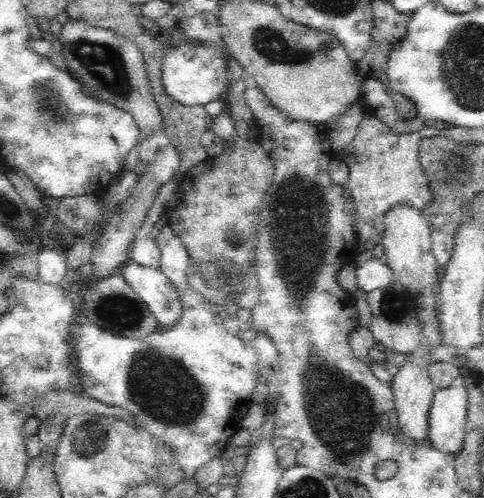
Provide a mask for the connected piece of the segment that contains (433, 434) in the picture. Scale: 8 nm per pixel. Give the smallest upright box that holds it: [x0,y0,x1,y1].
[427,377,468,455]

